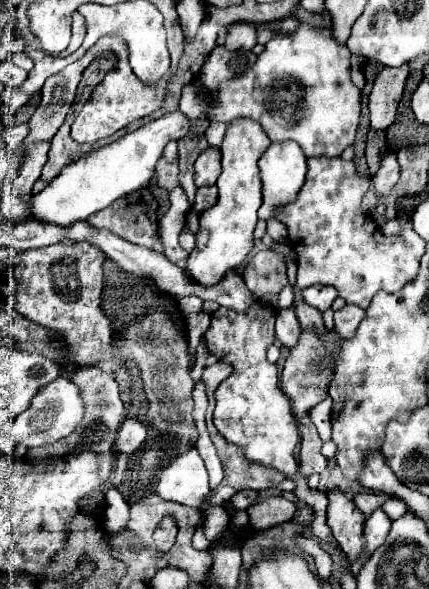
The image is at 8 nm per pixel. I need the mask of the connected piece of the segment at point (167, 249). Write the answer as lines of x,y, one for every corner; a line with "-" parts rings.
181,186
173,188
169,192
169,210
163,214
163,218
159,220
159,230
157,230
157,236
161,240
161,246
163,246
163,254
167,260
171,262
179,262
183,258
187,258
187,252
179,246
179,234
185,226
185,216
187,216
187,210
189,210
189,200
187,200
187,194

